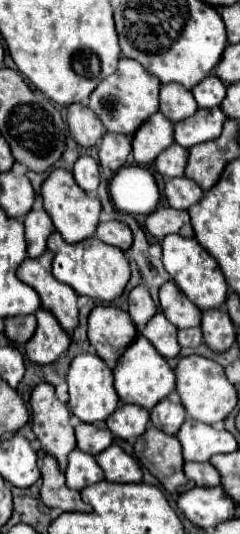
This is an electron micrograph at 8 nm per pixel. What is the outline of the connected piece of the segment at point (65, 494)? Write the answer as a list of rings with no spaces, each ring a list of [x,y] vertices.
[[[44,456],[40,464],[42,472],[42,486],[40,486],[40,498],[48,508],[60,508],[68,512],[92,512],[90,504],[80,500],[78,490],[70,490],[64,482],[64,474],[58,470],[58,464],[54,456]]]

